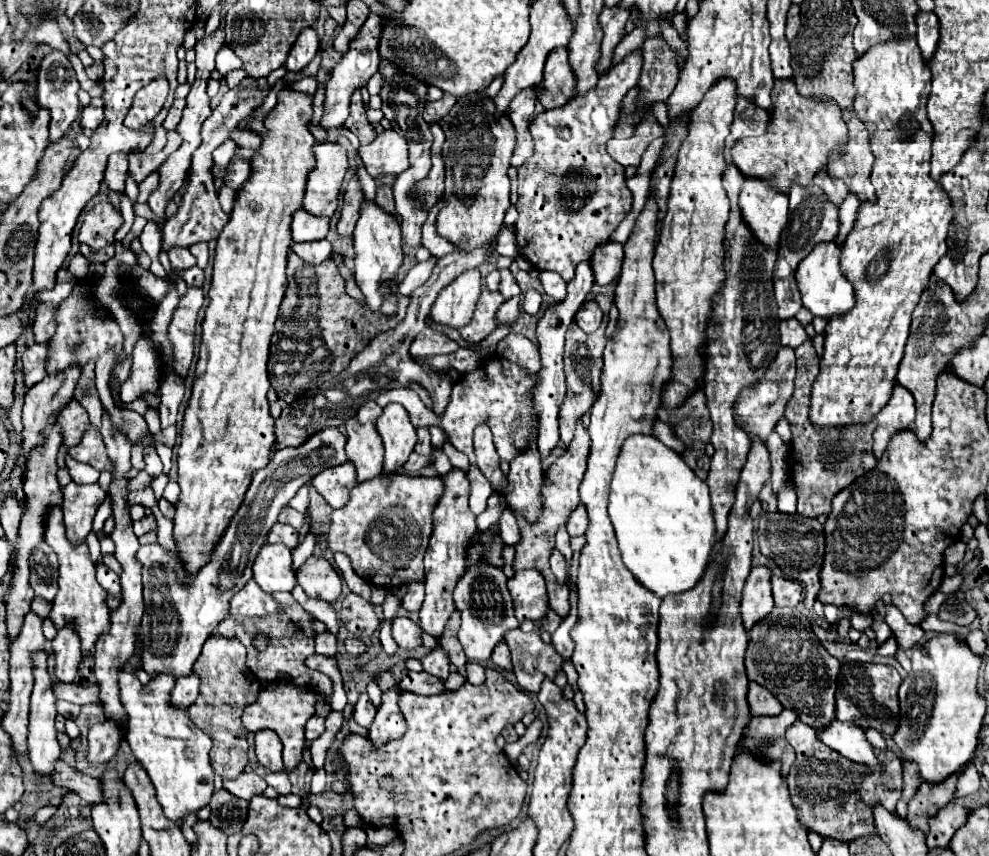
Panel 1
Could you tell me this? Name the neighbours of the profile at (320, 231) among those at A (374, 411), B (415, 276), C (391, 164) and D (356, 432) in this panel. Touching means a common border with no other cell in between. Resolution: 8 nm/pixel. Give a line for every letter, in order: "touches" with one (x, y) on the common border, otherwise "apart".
A: apart
B: apart
C: apart
D: apart

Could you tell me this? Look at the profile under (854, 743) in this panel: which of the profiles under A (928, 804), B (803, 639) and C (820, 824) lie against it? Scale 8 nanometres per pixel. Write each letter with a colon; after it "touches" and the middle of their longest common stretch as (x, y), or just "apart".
A: apart
B: touches (825, 725)
C: touches (849, 758)

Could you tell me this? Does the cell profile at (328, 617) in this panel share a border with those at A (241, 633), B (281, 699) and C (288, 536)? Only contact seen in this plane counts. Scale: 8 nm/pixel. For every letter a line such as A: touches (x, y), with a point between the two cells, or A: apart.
A: touches (300, 604)
B: apart
C: apart

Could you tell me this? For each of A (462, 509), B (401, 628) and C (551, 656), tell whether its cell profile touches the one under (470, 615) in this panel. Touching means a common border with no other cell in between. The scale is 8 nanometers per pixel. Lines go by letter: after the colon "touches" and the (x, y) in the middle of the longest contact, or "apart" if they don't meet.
A: touches (454, 588)
B: apart
C: touches (509, 631)

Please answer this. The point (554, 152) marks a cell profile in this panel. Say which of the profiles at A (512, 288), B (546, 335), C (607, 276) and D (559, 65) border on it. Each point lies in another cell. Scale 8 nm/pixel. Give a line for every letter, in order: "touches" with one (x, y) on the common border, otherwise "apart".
A: apart
B: touches (576, 268)
C: touches (594, 248)
D: touches (566, 102)

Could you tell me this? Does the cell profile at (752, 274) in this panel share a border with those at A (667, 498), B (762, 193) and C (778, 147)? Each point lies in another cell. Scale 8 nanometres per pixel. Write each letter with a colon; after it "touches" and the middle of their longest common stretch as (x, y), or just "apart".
A: touches (711, 503)
B: touches (747, 225)
C: touches (745, 137)

